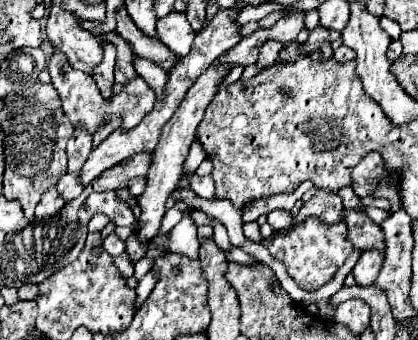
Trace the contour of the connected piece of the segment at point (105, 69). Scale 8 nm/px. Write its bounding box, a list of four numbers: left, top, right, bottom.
[94,44,116,100]

